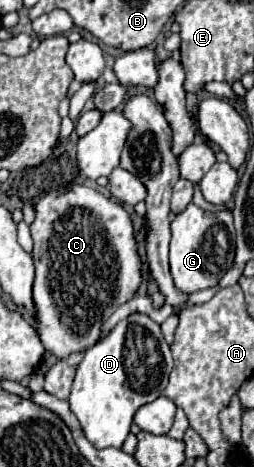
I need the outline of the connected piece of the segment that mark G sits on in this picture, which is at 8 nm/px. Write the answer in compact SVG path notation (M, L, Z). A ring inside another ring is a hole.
M193 202L187 204L183 212L179 212L171 222L171 252L169 252L169 264L171 264L171 276L175 280L175 288L183 290L187 294L205 290L209 286L215 286L219 278L231 268L233 256L235 256L235 228L233 228L233 214L231 210L219 210L213 216L207 216L199 206ZM227 230L229 248L221 250L215 232ZM219 248L219 250L213 250Z

